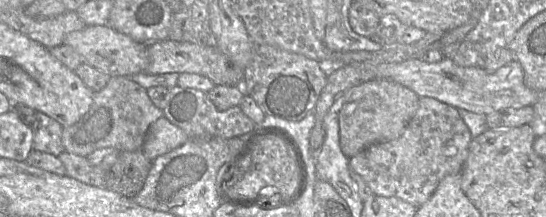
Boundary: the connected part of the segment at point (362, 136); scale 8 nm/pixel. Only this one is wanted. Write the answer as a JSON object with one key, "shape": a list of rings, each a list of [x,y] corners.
{"shape":[[[373,79],[352,87],[338,112],[340,148],[352,158],[370,145],[399,138],[419,108],[419,96],[411,89],[388,79]]]}

